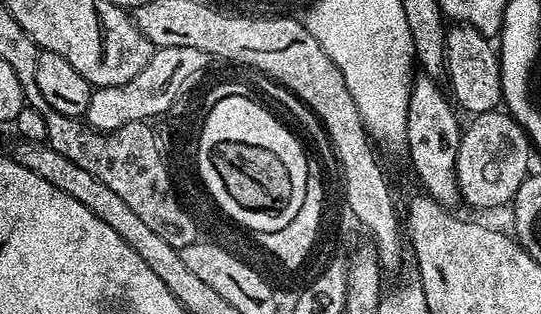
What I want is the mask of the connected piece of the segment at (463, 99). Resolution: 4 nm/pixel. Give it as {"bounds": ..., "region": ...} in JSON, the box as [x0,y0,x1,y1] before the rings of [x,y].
{"bounds":[445,23,502,115],"region":[[[453,23],[446,28],[445,56],[447,78],[451,81],[451,95],[456,104],[469,112],[469,115],[486,113],[502,104],[500,85],[500,59],[498,46],[485,37],[475,27]]]}

